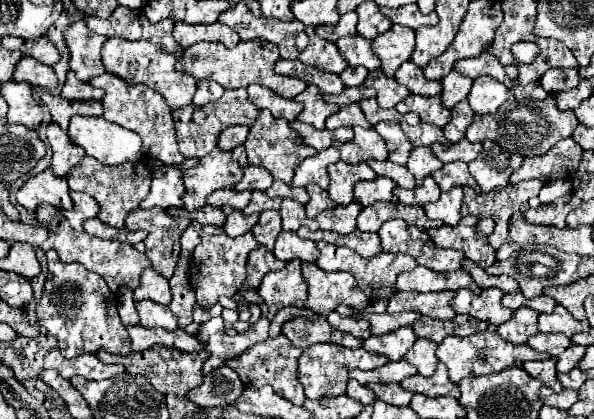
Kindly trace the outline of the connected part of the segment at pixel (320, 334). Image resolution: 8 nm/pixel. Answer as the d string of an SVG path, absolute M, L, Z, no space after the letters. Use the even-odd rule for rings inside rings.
M295 317L287 325L283 325L283 335L299 349L307 349L315 343L335 343L351 349L361 347L361 339L333 329L323 317L317 321L307 317Z

